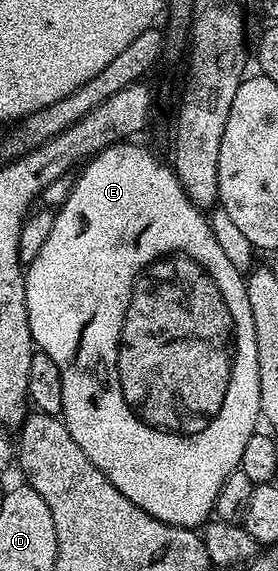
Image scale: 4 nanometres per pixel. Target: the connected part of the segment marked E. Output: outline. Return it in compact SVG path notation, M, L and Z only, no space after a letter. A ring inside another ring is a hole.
M140 143L109 145L79 170L80 178L77 176L73 180L69 197L55 210L54 227L50 227L50 236L46 243L42 243L42 251L38 251L34 260L27 262L24 274L26 311L33 346L39 352L48 353L50 359L58 363L62 379L62 420L70 435L74 435L74 443L86 451L86 459L90 459L90 463L94 463L94 467L98 467L98 471L102 471L102 475L106 475L106 479L110 479L110 483L114 483L130 503L142 507L142 511L154 515L154 519L199 530L213 516L218 491L222 491L226 475L240 468L242 451L250 435L257 432L256 420L259 422L262 417L254 320L245 278L241 270L226 259L222 247L218 247L218 239L214 239L212 222L205 210L189 199L179 175L165 158L163 161L146 146L136 144Z

